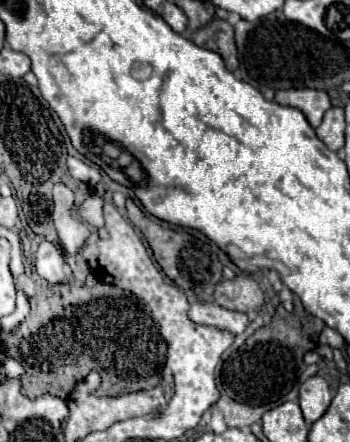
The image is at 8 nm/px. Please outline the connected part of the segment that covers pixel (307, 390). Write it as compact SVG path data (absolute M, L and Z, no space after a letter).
M313 376L301 386L299 406L309 426L325 414L329 404L331 404L331 390L329 390L329 384L321 376Z

